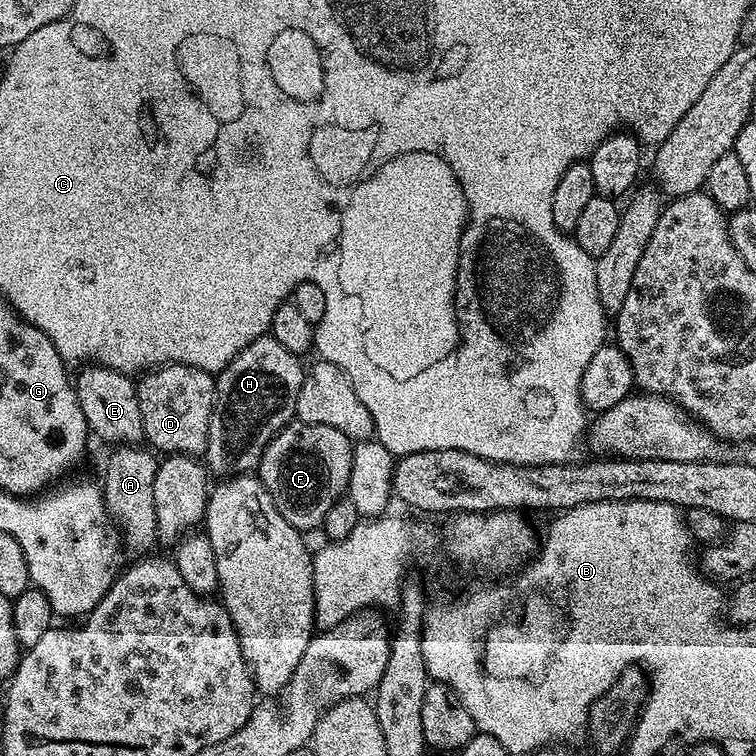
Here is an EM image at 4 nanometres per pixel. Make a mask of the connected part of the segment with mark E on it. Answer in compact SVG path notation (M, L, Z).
M90 364L75 373L78 406L86 414L89 433L111 446L136 446L144 440L142 409L138 406L136 380L127 371L110 370L101 364Z

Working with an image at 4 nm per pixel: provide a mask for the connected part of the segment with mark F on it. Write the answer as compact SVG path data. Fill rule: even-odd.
M293 420L270 443L260 459L258 479L266 486L270 498L274 498L274 506L290 522L290 526L301 530L319 529L326 518L326 510L334 506L348 491L350 472L352 470L352 441L342 430L334 430L334 426L307 424L301 420Z

